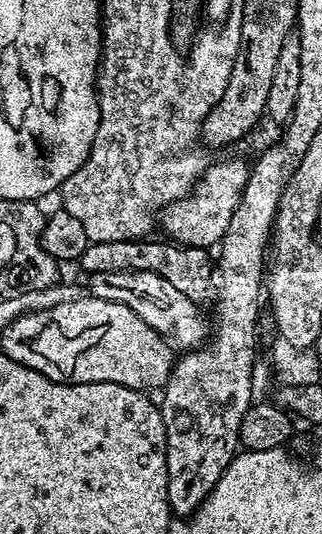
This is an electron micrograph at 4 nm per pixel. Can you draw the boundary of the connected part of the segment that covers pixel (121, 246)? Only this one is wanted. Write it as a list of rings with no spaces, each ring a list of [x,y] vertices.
[[[141,239],[139,241],[93,241],[87,247],[78,262],[79,268],[85,269],[88,275],[105,273],[106,271],[150,271],[154,275],[162,275],[166,283],[172,284],[186,299],[197,303],[211,298],[214,293],[214,257],[208,249],[199,249],[193,245],[181,245],[171,240],[152,241],[153,239]]]

